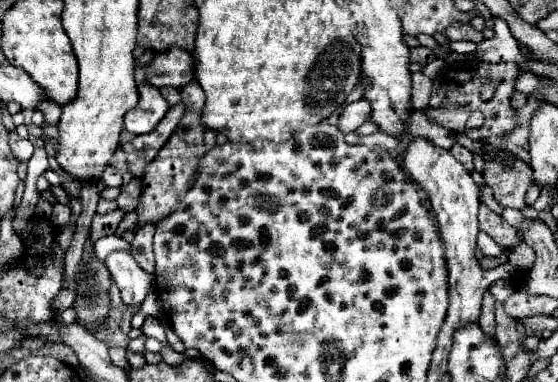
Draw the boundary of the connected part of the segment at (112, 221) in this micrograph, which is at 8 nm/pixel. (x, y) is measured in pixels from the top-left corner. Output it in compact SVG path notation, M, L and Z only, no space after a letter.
M114 209L114 211L106 213L106 215L94 215L94 219L92 219L92 229L90 229L90 239L92 239L92 243L98 241L100 237L106 237L106 235L114 233L114 231L118 229L120 221L122 221L122 215L124 215L124 213L122 213L120 209Z

